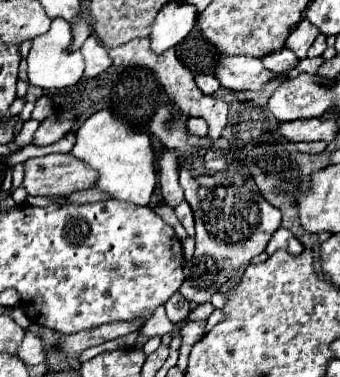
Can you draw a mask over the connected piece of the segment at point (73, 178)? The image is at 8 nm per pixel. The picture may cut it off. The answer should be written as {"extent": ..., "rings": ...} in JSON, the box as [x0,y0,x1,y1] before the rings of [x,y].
{"extent":[23,155,97,195],"rings":[[[71,155],[33,157],[23,163],[23,187],[29,195],[69,195],[89,189],[97,173]]]}

